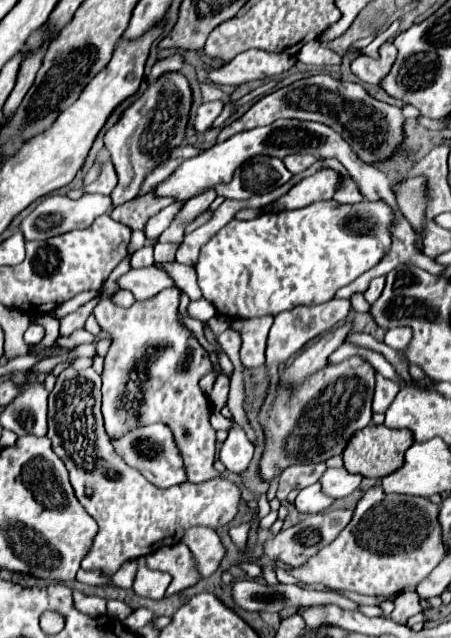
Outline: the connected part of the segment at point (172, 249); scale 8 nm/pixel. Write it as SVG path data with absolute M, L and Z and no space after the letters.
M160 244L154 246L154 261L155 262L171 262L175 260L178 246L174 244Z

